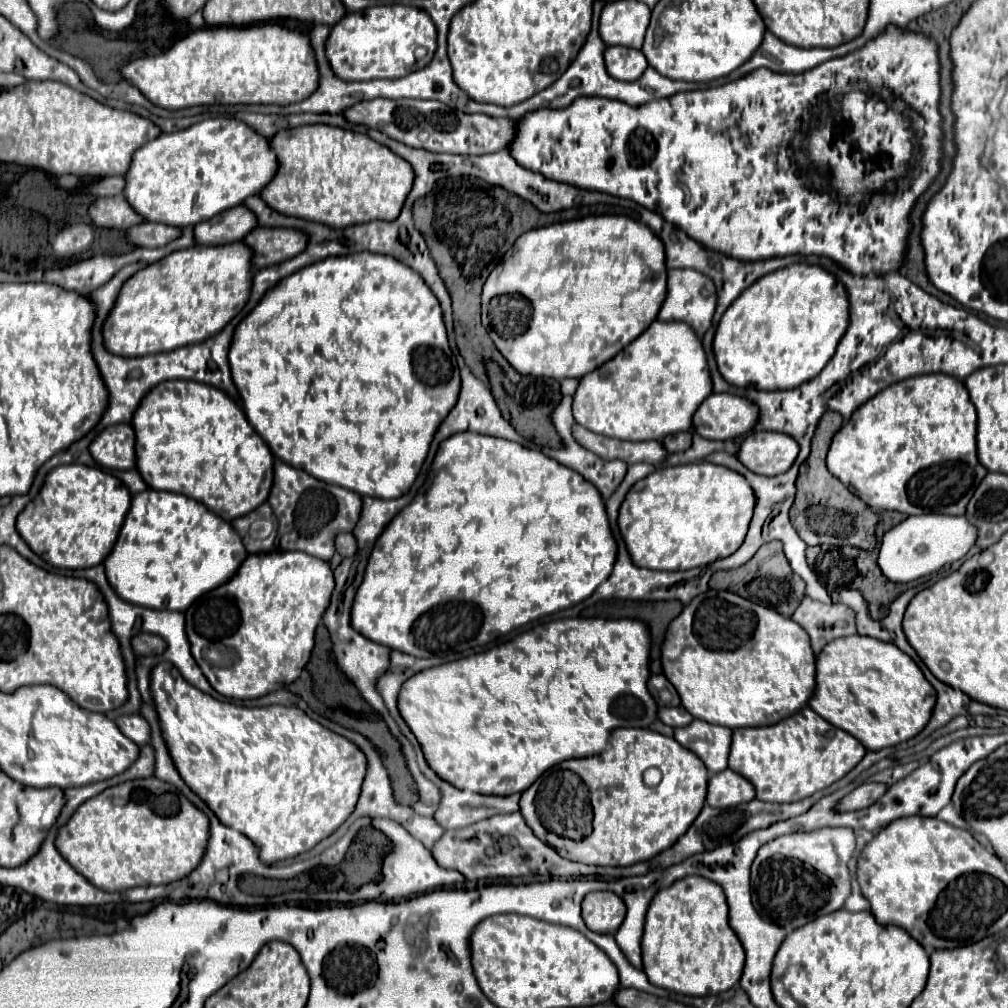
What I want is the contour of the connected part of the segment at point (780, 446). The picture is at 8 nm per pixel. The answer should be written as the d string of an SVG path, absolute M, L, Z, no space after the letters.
M753 432L739 450L739 460L755 474L785 474L799 454L799 444L781 432Z

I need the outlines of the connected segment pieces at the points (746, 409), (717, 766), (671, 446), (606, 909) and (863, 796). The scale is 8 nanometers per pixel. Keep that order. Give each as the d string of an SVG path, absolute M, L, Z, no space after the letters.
M735 394L709 396L693 416L693 430L709 440L733 440L755 428L759 408Z
M693 720L689 726L675 730L675 740L687 750L695 752L709 774L717 774L727 768L727 756L731 752L733 730L703 720Z
M691 432L671 434L671 436L663 438L663 446L667 448L669 454L673 454L673 452L683 452L683 450L691 448Z
M589 892L583 898L583 920L593 932L615 934L625 920L625 902L615 892Z
M873 782L873 784L861 784L859 788L855 788L851 794L847 794L837 810L861 810L861 808L869 808L871 804L875 804L885 792L887 792L887 784L881 782Z

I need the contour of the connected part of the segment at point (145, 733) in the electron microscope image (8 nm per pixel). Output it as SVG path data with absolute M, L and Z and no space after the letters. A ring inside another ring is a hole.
M141 714L119 716L115 722L119 724L119 730L123 730L123 734L127 738L131 738L135 744L143 746L143 744L151 742L151 726Z

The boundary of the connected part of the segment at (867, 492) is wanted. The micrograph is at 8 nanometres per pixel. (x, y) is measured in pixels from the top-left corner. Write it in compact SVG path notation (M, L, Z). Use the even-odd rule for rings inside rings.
M923 374L923 376L913 376L901 382L891 384L889 388L885 388L883 392L879 392L879 396L873 396L871 400L867 400L867 404L863 404L863 408L859 408L859 412L855 412L855 416L851 416L851 420L839 430L839 434L833 438L829 454L827 454L827 468L833 476L837 476L855 496L859 496L863 502L867 502L871 508L879 510L895 510L895 512L903 512L903 514L965 514L967 510L967 502L971 500L975 488L979 486L979 482L985 478L987 470L981 466L979 458L977 458L977 414L975 414L975 406L969 400L967 388L963 386L963 382L947 376L947 374Z

